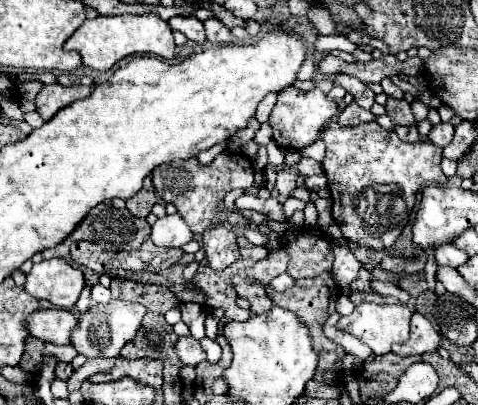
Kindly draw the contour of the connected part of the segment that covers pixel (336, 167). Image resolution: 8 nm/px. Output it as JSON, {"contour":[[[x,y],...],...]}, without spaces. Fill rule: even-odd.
{"contour":[[[375,120],[359,126],[341,126],[337,122],[331,122],[323,130],[321,138],[327,144],[325,160],[321,164],[329,182],[329,194],[333,202],[331,214],[339,224],[343,236],[359,242],[361,246],[373,250],[383,250],[393,246],[397,236],[407,226],[407,218],[415,206],[419,188],[425,184],[447,184],[447,176],[441,172],[441,152],[443,152],[441,146],[429,140],[407,144],[393,130],[381,128]]]}

